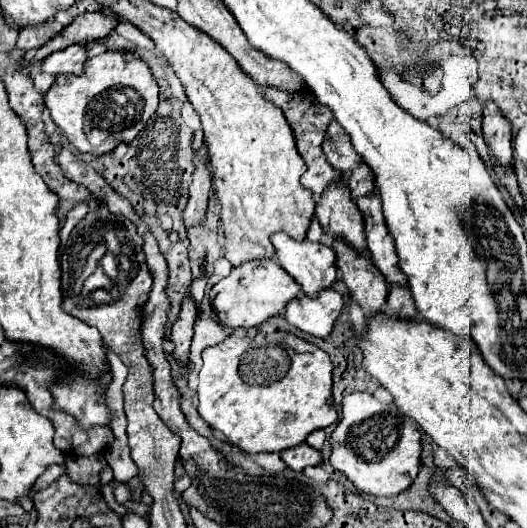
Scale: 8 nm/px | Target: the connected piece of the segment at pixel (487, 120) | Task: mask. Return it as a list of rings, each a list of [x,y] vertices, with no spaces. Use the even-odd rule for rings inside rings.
[[[487,102],[483,108],[483,136],[499,164],[511,164],[511,124],[495,102]]]

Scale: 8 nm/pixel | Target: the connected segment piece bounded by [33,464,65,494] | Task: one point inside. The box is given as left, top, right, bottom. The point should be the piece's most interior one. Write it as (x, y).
(53, 472)

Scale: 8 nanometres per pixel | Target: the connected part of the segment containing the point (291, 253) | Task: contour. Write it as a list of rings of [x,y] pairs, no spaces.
[[[275,232],[271,236],[271,242],[275,246],[275,258],[293,276],[293,280],[303,288],[303,292],[307,296],[317,296],[319,290],[329,288],[337,280],[337,266],[335,266],[333,248],[329,248],[325,244],[319,244],[319,242],[311,242],[307,238],[295,240],[295,238],[287,236],[285,232]]]

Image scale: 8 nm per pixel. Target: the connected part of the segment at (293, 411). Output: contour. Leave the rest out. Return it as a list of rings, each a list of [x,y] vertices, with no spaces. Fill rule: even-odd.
[[[273,332],[265,336],[257,334],[253,340],[231,334],[223,342],[205,348],[201,352],[201,358],[203,366],[199,370],[199,384],[197,384],[197,398],[199,398],[197,410],[211,428],[223,432],[233,446],[241,448],[247,454],[283,450],[281,452],[283,462],[295,472],[301,472],[307,466],[321,464],[321,452],[305,444],[307,434],[337,422],[337,412],[333,408],[333,398],[331,398],[333,364],[321,348],[305,342],[303,338],[291,332],[283,334]]]

